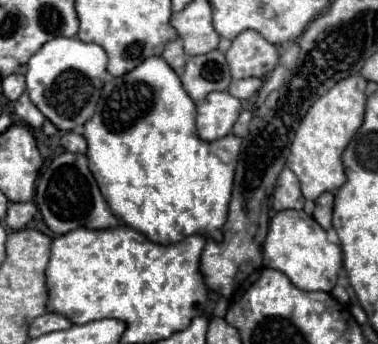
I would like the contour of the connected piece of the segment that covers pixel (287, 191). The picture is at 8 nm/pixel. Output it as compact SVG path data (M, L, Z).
M283 169L279 179L277 179L277 187L273 193L273 209L275 211L285 211L285 209L297 209L301 211L305 203L305 197L299 189L299 181L295 177L295 173L291 169Z

